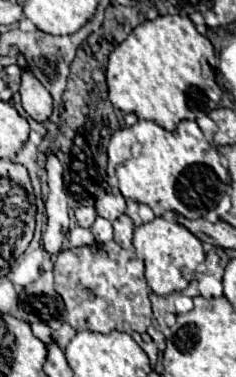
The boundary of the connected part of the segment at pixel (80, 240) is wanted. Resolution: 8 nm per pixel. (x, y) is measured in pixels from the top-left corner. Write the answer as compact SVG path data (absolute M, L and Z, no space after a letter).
M77 227L69 232L69 242L72 247L95 244L95 239L90 230Z

